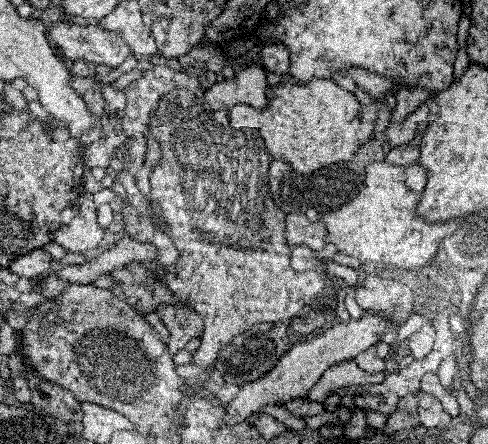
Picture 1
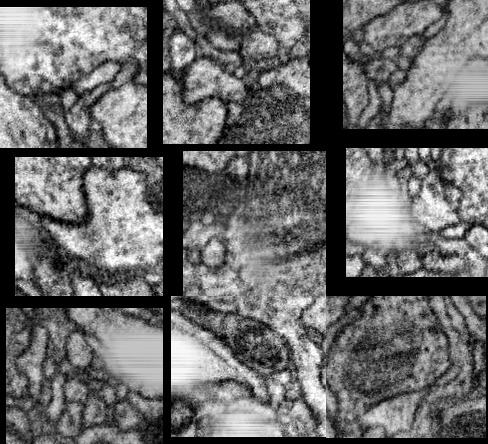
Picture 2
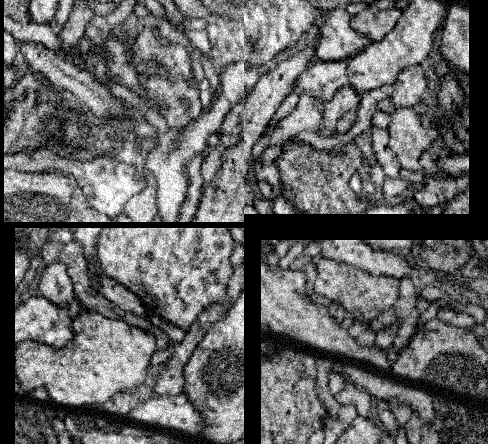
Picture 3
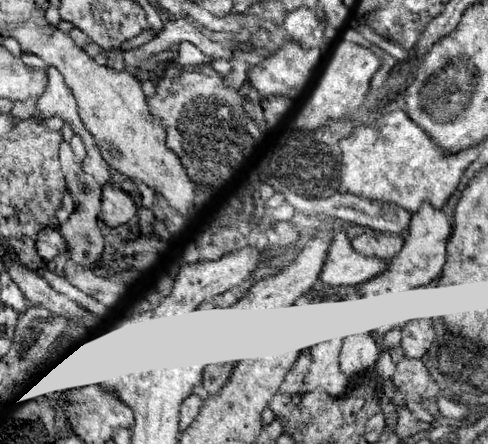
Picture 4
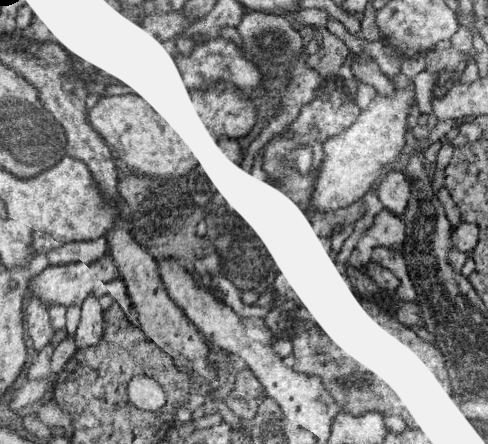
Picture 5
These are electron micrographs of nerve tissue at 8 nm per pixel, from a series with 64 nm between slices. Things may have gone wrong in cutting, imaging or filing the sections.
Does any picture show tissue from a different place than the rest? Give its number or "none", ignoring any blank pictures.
none

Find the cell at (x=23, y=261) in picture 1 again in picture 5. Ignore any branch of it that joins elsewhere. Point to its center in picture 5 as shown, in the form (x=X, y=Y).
(x=463, y=237)

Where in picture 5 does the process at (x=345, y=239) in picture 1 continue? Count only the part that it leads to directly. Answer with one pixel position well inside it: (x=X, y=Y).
(x=62, y=201)

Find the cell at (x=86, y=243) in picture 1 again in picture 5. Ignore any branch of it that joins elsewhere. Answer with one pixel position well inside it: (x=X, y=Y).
(x=392, y=193)

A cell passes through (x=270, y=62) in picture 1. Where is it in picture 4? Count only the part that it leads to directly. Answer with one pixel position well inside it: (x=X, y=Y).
(x=303, y=24)

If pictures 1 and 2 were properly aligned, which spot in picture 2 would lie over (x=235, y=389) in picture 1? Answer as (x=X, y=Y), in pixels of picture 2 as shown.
(x=273, y=381)

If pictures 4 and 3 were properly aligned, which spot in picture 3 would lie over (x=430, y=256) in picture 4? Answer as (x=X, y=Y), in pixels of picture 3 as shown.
(x=431, y=26)

